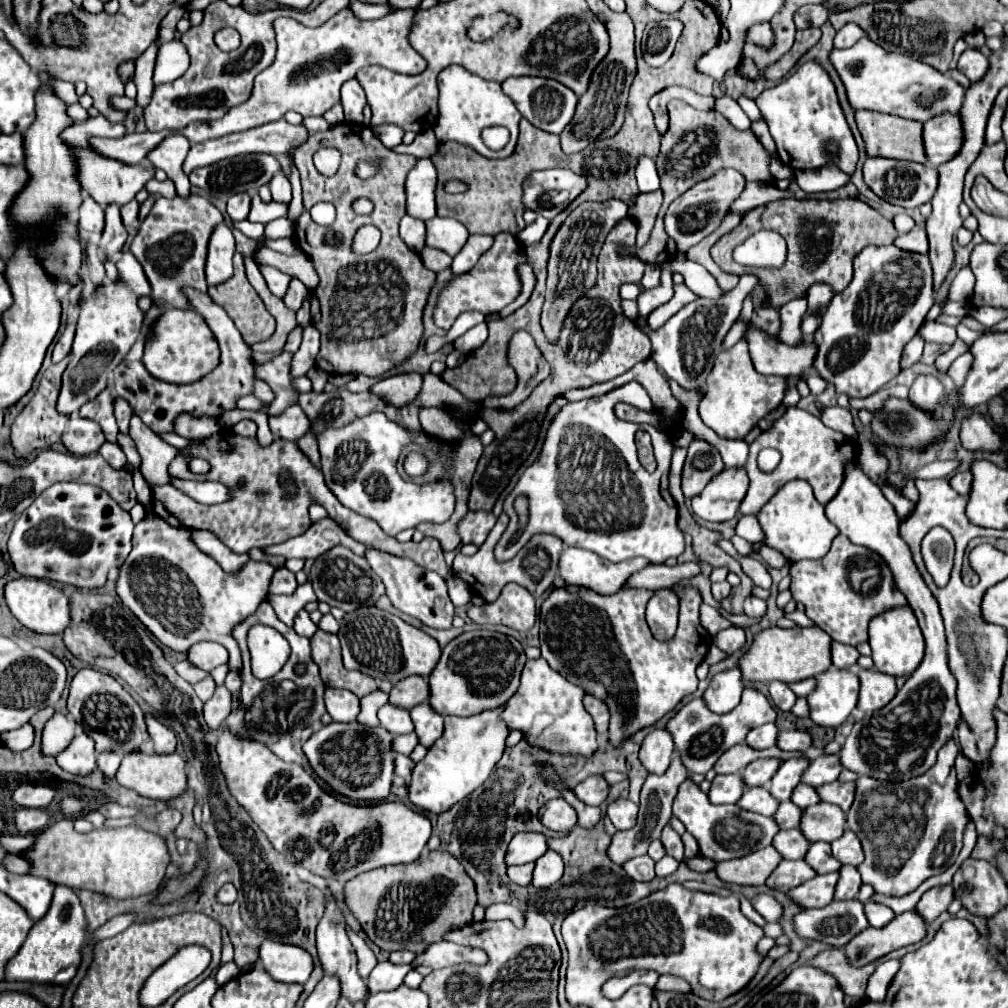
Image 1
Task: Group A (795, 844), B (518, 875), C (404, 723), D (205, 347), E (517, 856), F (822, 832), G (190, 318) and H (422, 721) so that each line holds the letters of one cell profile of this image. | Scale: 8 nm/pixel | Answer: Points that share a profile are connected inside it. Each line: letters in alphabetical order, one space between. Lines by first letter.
A
B
C
D G
E
F
H

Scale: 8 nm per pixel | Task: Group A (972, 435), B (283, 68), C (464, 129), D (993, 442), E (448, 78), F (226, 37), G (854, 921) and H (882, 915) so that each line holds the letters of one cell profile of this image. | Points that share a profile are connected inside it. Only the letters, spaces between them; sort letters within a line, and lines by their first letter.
A D
B
C E
F
G
H

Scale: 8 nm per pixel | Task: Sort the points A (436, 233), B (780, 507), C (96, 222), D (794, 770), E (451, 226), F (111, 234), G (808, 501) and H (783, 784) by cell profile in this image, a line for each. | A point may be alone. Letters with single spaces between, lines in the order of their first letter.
A E
B G
C
D H
F

